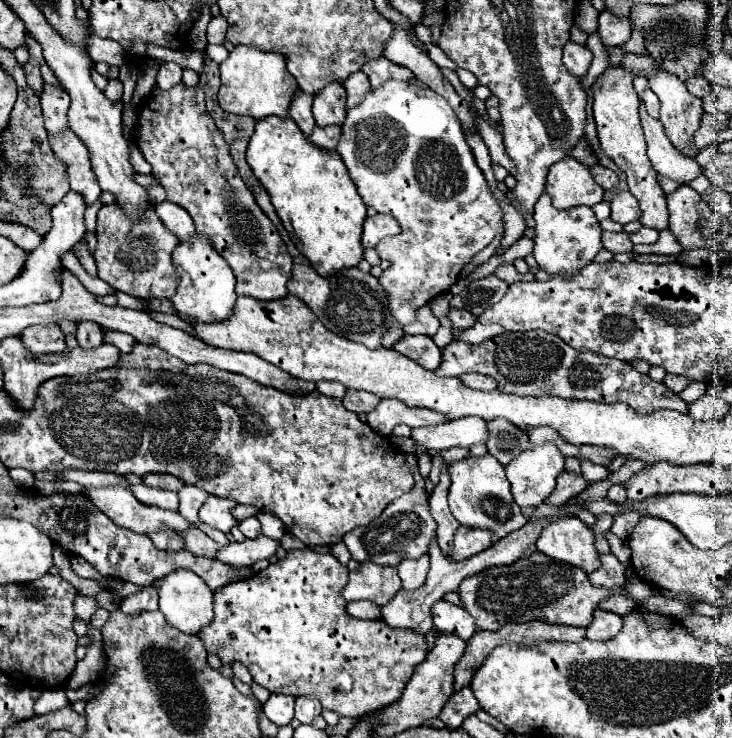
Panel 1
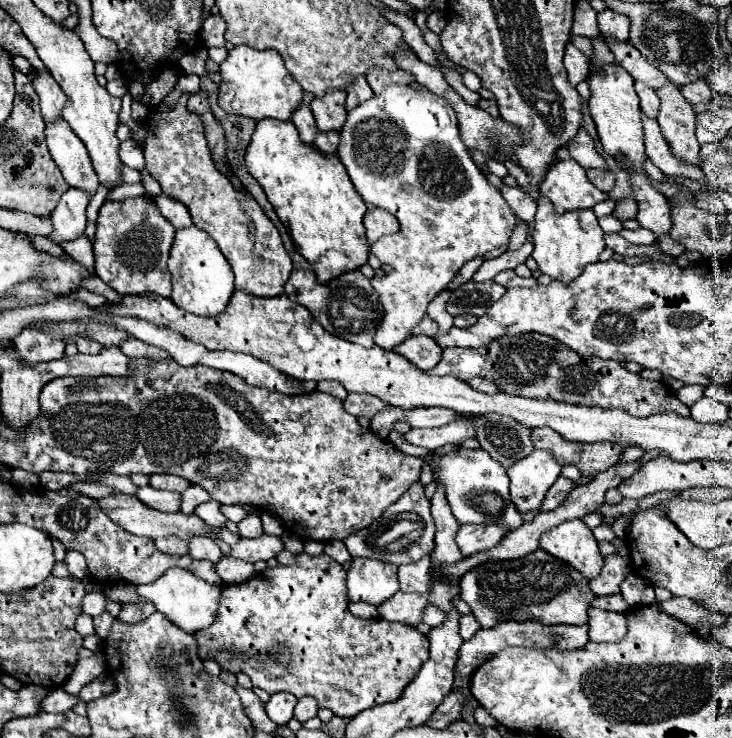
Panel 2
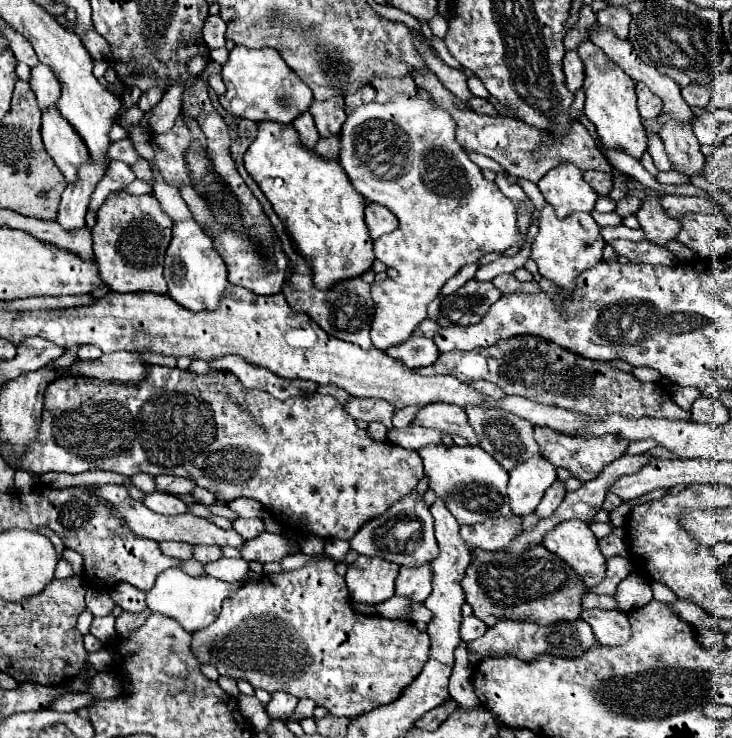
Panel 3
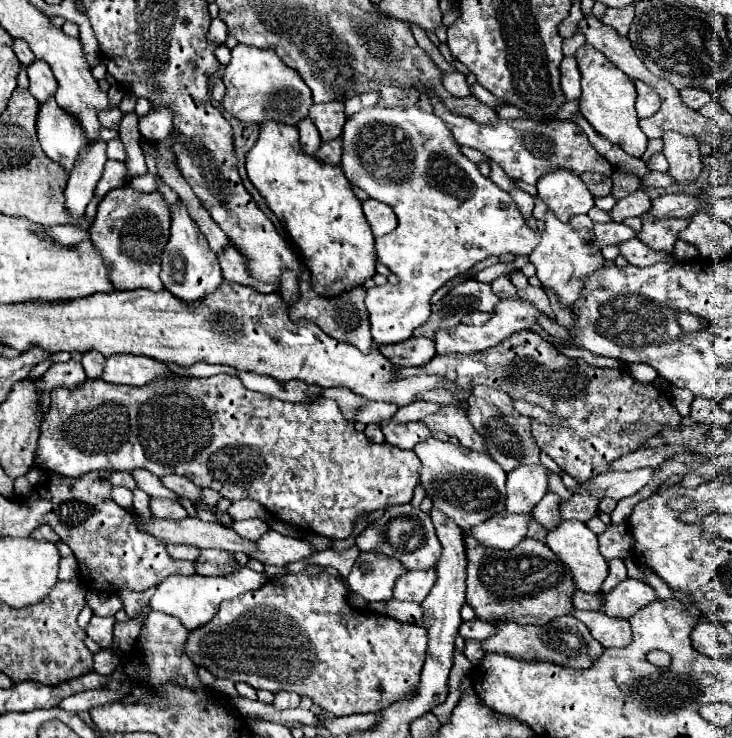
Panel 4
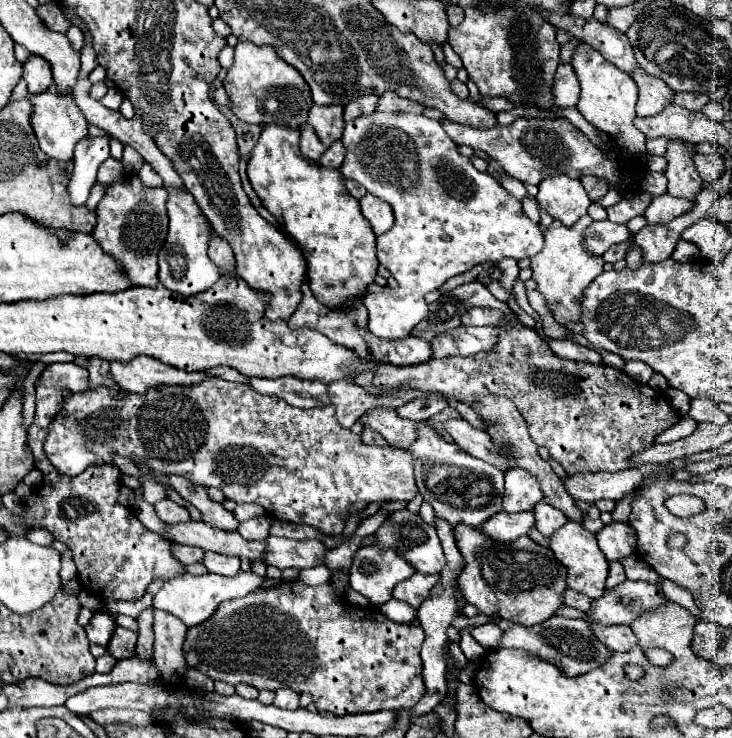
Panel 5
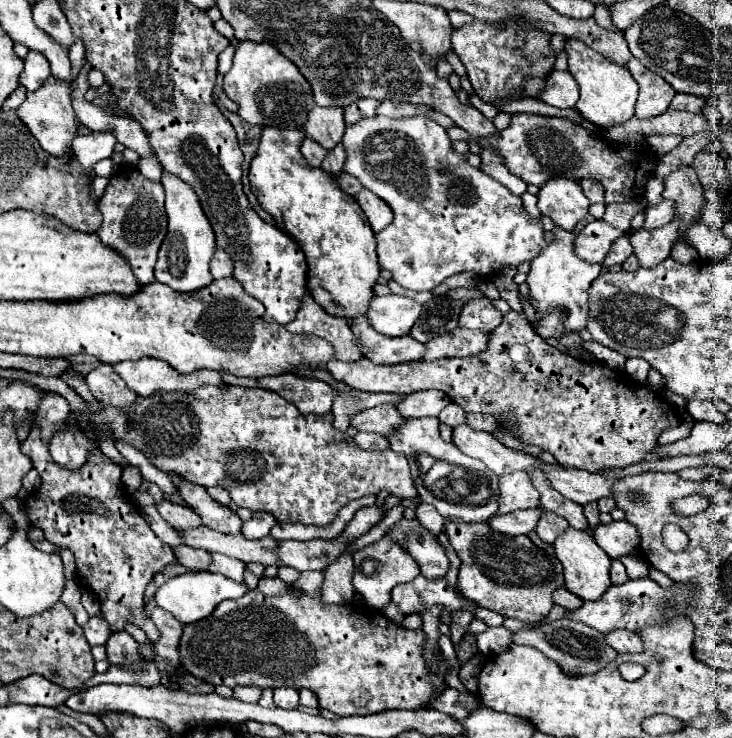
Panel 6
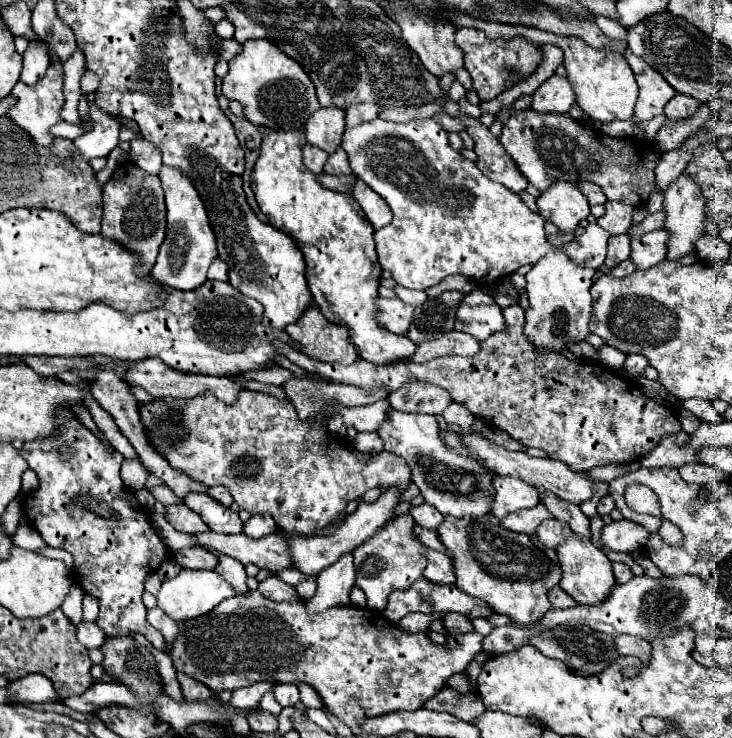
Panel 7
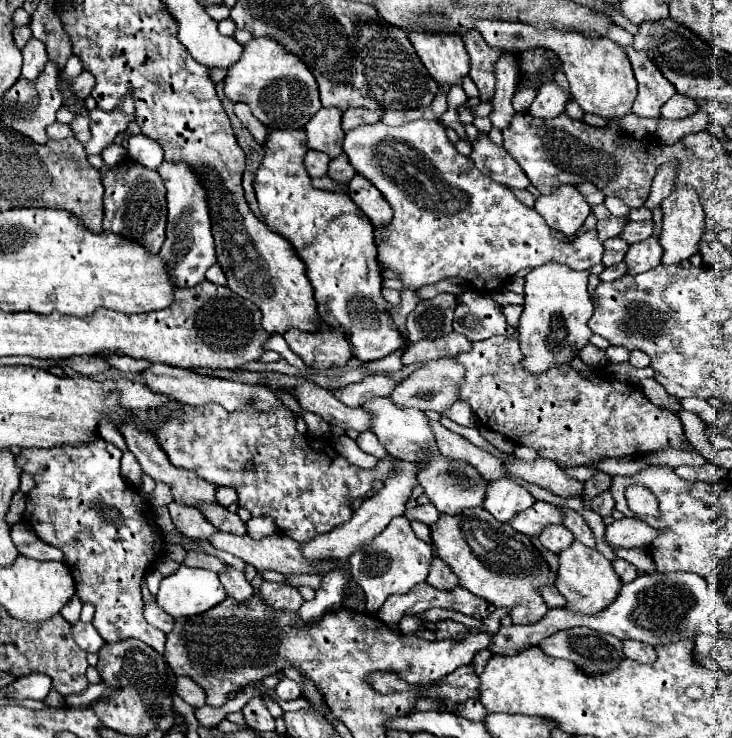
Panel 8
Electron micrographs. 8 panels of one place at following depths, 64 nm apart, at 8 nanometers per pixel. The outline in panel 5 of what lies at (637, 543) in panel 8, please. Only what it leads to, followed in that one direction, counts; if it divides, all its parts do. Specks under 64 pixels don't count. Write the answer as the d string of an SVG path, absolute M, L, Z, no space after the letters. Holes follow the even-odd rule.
M612 522L604 526L596 534L596 540L608 560L622 560L624 556L630 556L636 550L636 534L632 526L624 522Z

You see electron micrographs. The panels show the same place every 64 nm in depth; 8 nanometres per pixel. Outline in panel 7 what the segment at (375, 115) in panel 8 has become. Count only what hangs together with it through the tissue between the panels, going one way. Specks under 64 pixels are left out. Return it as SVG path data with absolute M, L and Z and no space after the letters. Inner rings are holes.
M352 104L346 110L346 128L352 128L352 126L362 124L364 120L376 118L380 114L380 110L382 110L380 104Z

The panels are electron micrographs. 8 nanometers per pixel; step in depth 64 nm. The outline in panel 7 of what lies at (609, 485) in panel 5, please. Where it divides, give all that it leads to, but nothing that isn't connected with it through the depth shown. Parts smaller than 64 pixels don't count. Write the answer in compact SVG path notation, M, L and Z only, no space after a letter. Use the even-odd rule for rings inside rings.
M472 432L472 434L460 434L464 446L468 448L468 452L472 456L476 456L488 470L492 470L494 474L510 474L510 476L520 476L522 480L526 480L528 484L532 486L542 486L550 492L554 492L556 496L560 496L562 500L568 500L572 504L582 504L586 500L592 498L592 494L598 492L596 488L596 482L586 476L584 472L574 472L570 470L568 466L564 466L562 462L556 462L552 458L532 458L528 456L526 452L510 452L498 444L494 444L492 440L484 438L482 434L478 432Z

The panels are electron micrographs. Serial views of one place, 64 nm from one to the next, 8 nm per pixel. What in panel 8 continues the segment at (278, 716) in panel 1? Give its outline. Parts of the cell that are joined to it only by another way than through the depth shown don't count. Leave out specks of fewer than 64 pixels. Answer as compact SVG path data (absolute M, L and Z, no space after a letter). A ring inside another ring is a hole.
M284 676L284 678L280 680L280 684L276 686L276 694L278 694L278 698L284 700L284 702L288 702L288 700L296 700L296 698L302 696L300 686L298 686L294 680L286 678L286 676Z

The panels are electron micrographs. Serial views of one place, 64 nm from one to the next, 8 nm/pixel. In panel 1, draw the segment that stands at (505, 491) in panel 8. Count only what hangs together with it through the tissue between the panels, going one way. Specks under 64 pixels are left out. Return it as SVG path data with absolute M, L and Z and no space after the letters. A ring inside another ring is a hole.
M546 442L540 446L530 446L528 450L520 452L520 456L516 456L508 466L506 466L506 476L512 484L512 496L516 500L518 506L532 506L536 508L538 504L542 504L552 490L556 488L556 478L558 474L564 470L564 454L558 450L558 446L554 442Z

